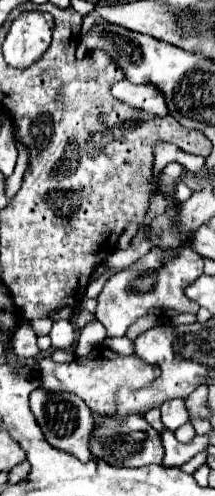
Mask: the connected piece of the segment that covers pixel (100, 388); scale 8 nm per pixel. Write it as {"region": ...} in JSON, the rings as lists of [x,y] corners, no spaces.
{"region":[[[106,346],[94,348],[88,356],[80,356],[70,364],[56,364],[50,356],[44,356],[36,362],[40,374],[40,388],[48,392],[70,392],[80,396],[94,414],[98,416],[114,416],[114,392],[120,386],[142,388],[158,378],[158,366],[146,364],[138,356],[122,356]]]}

